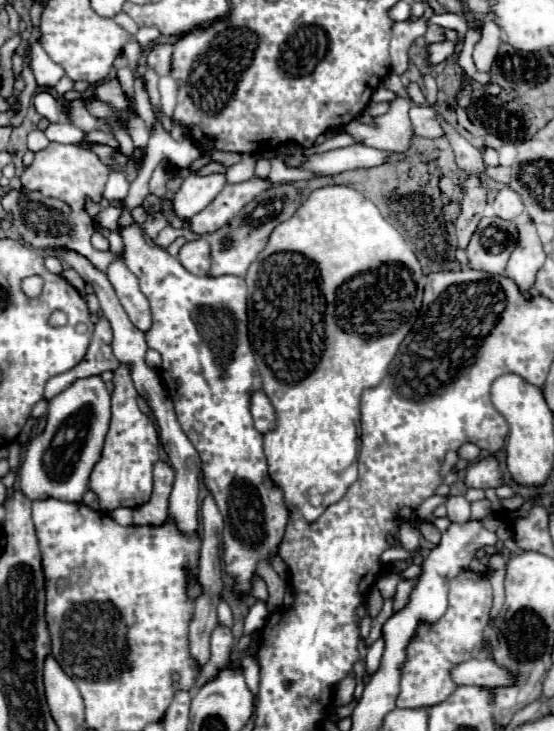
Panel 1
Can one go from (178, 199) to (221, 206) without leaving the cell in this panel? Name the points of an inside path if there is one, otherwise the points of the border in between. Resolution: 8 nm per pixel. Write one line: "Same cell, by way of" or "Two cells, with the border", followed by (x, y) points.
Two cells, with the border (188, 221), (191, 221), (191, 218), (196, 216), (201, 210), (204, 210), (226, 185)

